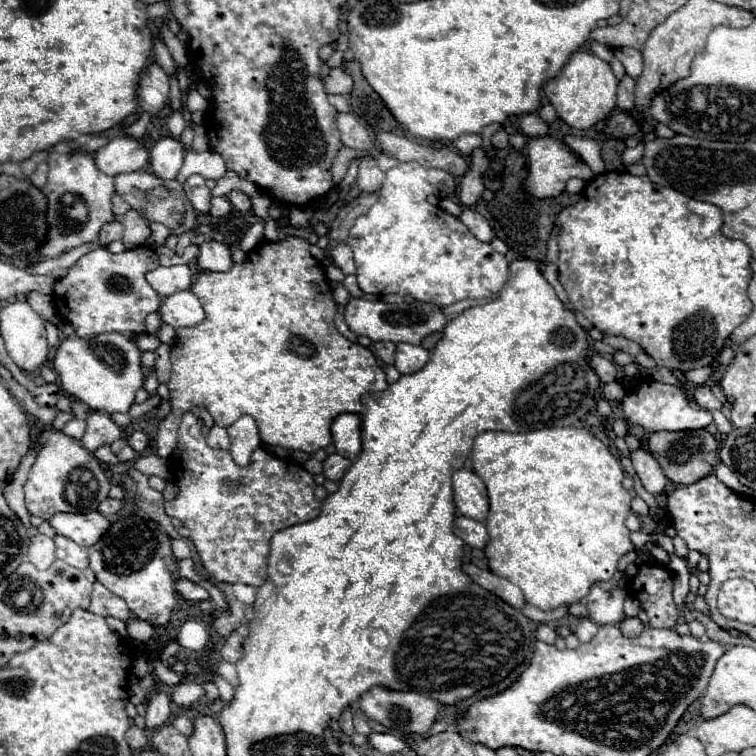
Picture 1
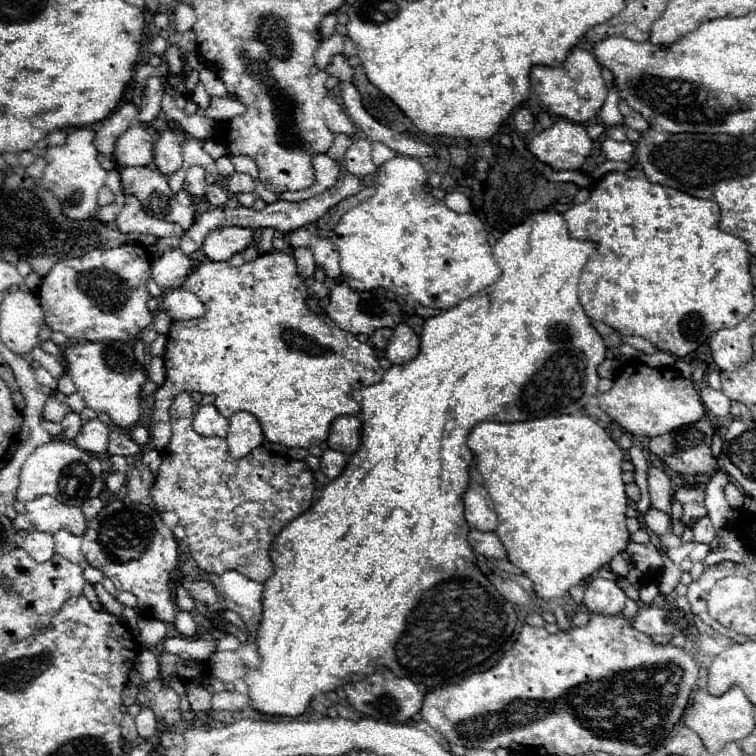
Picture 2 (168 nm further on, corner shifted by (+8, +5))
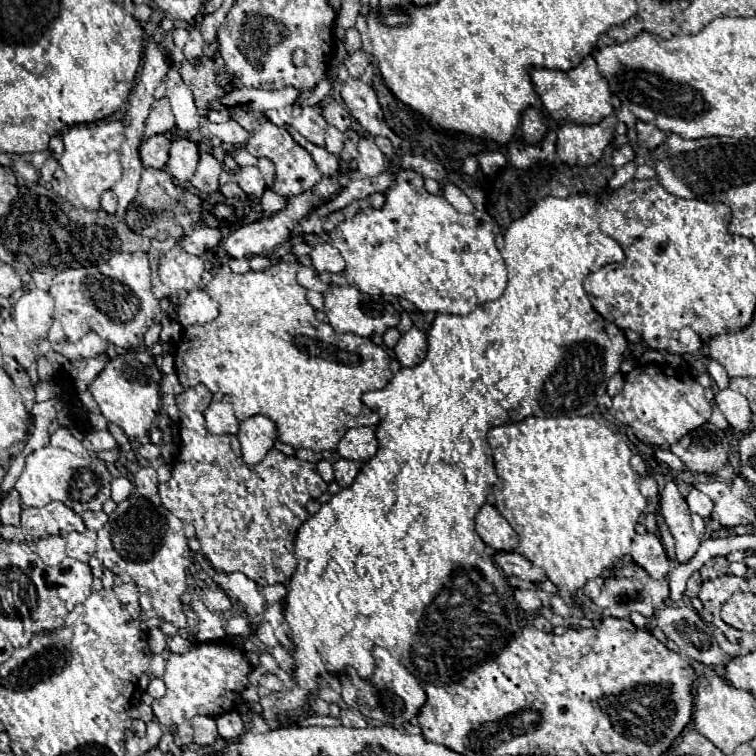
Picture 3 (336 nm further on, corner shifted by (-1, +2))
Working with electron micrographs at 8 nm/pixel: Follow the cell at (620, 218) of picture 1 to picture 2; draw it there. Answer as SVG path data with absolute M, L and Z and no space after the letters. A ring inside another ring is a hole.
M632 168L628 172L610 172L606 174L594 188L592 194L586 202L582 204L574 204L566 214L564 220L568 222L568 232L572 238L578 240L592 240L596 242L596 252L594 256L588 260L584 272L582 272L582 282L578 286L578 298L580 304L584 306L584 312L590 320L596 322L604 322L612 328L616 328L620 334L624 336L642 336L646 340L650 340L658 350L670 352L674 356L688 356L690 352L694 352L698 346L702 346L704 342L710 340L710 336L714 332L718 332L720 328L726 326L736 326L740 322L744 322L744 318L754 310L754 286L752 286L752 276L748 266L751 265L750 259L752 255L748 252L748 244L728 232L722 232L718 228L718 220L720 220L720 206L716 206L716 202L712 200L700 200L694 196L688 196L680 190L672 190L668 186L660 186L660 184L652 184L648 182L648 178L644 176L644 172L640 168Z

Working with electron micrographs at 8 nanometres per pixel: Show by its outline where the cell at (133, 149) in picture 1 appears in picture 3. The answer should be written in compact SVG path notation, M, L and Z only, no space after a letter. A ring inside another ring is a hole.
M153 135L153 137L149 137L141 145L141 149L139 149L139 155L141 155L143 165L153 167L153 169L163 169L167 165L169 143L171 141L169 141L167 135Z

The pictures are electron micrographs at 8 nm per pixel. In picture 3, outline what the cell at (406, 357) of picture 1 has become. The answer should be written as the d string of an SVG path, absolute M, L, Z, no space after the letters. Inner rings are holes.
M409 329L395 345L395 359L401 363L401 367L413 367L419 365L425 359L427 341L425 335L419 329Z

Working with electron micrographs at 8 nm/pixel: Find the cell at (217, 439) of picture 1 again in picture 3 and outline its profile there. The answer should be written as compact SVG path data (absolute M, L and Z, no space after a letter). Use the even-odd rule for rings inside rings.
M213 401L205 409L205 427L213 435L237 435L239 423L233 415L233 407L225 401Z

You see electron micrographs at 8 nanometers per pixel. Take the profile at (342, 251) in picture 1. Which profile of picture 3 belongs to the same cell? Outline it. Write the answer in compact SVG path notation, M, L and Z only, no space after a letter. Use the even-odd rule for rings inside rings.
M317 243L311 249L311 263L313 269L317 271L329 271L329 273L343 273L345 263L339 255L339 251L335 247L331 247L329 243Z

